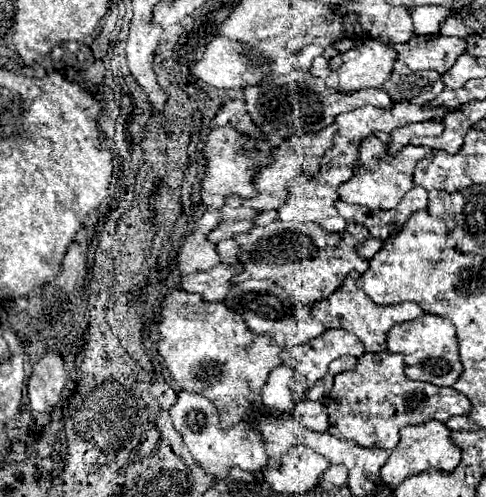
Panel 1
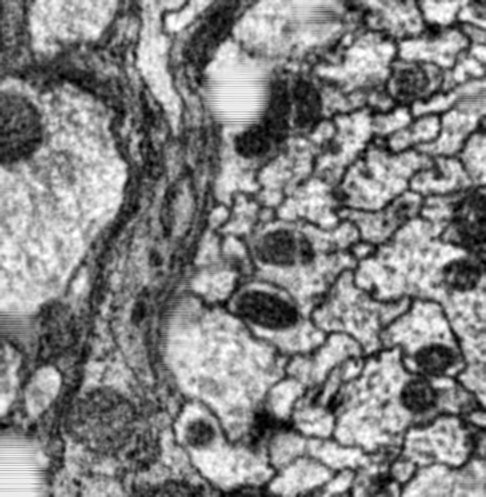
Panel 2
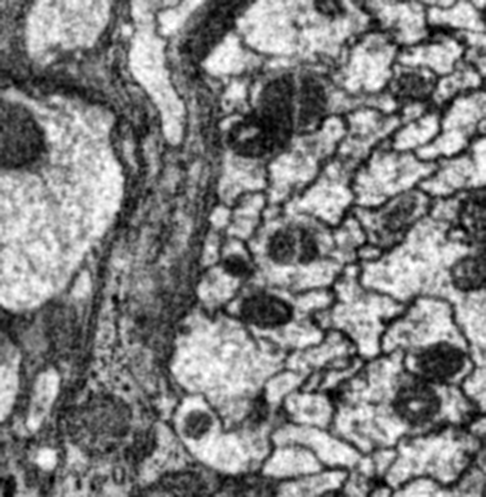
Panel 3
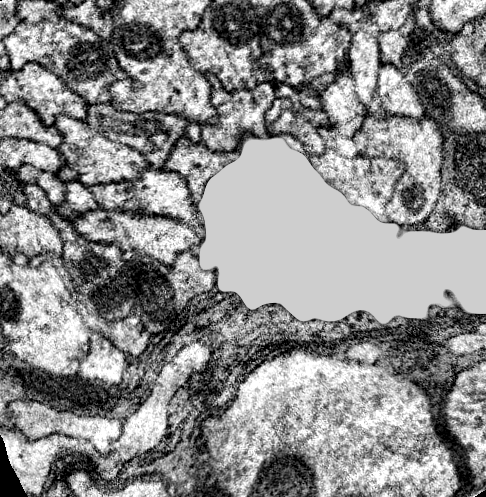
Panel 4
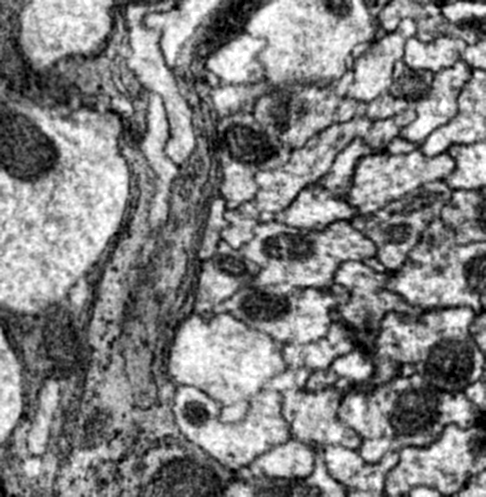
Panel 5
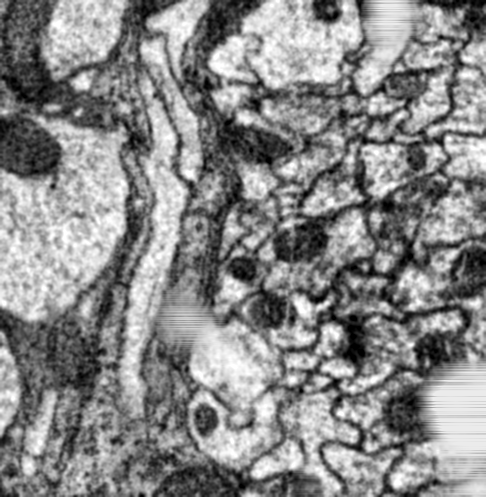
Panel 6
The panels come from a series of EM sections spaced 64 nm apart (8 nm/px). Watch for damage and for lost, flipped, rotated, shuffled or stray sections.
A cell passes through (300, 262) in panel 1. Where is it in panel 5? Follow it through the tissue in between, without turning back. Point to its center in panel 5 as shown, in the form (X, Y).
(296, 256)

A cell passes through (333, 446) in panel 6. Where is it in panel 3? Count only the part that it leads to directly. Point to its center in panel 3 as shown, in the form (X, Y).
(366, 471)

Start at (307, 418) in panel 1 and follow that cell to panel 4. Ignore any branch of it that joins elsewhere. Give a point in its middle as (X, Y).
(346, 112)

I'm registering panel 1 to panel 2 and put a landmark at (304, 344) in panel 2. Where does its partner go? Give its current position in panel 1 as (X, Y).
(303, 337)

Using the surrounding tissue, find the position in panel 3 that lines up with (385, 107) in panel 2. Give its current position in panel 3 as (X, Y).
(386, 108)

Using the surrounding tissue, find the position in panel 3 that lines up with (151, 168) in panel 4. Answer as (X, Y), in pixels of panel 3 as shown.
(357, 205)

